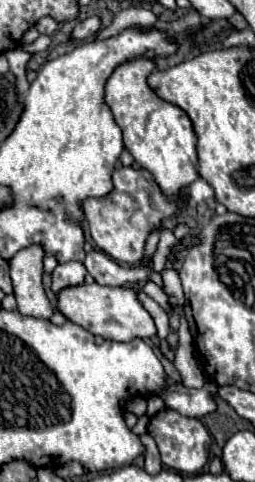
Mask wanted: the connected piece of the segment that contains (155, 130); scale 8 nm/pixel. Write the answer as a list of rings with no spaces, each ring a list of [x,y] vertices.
[[[132,59],[114,69],[106,83],[106,103],[122,129],[124,149],[132,153],[136,163],[150,171],[162,193],[174,201],[180,201],[180,191],[190,187],[196,179],[196,133],[190,117],[176,105],[160,99],[146,83],[146,77],[154,71],[154,61]]]

